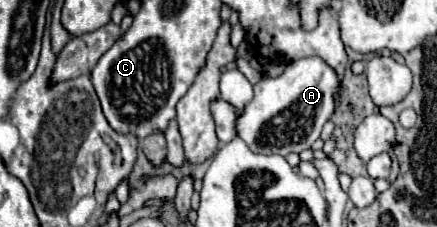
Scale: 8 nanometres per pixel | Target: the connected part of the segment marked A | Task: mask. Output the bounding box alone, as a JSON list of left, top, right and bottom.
[236,57,340,155]

